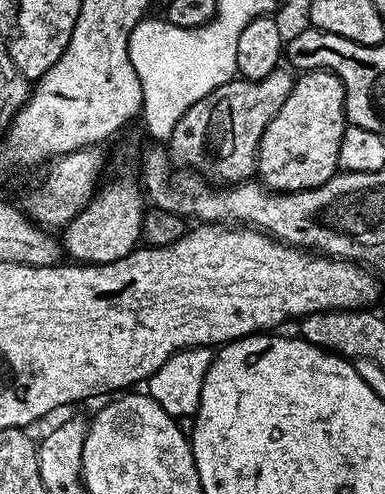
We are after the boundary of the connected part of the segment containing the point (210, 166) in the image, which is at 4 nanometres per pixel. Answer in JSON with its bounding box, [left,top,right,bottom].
[169,66,293,186]

